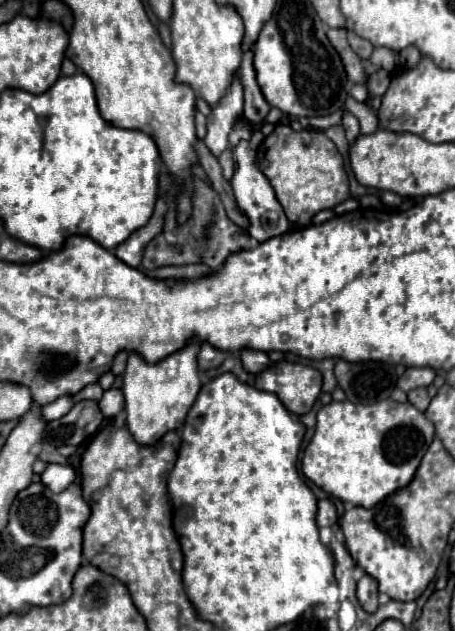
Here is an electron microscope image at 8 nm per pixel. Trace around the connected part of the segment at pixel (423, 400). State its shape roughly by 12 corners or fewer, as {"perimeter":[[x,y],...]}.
{"perimeter":[[424,387],[408,391],[408,401],[416,409],[426,411],[430,405]]}

